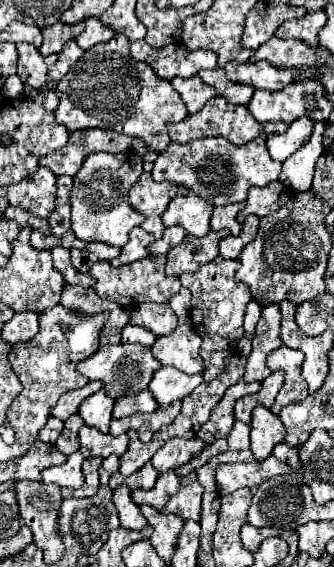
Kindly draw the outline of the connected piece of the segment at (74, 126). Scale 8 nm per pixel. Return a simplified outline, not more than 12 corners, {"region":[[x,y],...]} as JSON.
{"region":[[117,33],[55,87],[69,133],[161,153],[187,107]]}

